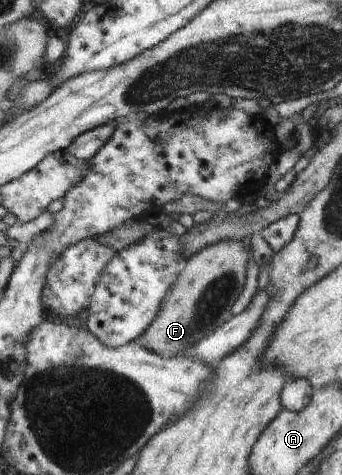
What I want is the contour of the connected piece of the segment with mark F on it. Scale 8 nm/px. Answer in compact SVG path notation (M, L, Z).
M226 240L207 245L187 257L170 287L170 293L162 299L158 315L142 333L142 347L165 358L182 357L200 339L226 323L232 316L230 311L234 301L244 289L250 252L249 246L241 240Z

